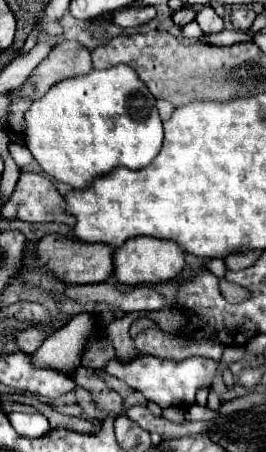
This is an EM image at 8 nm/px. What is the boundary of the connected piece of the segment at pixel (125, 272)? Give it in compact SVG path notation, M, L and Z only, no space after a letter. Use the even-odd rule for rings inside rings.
M138 236L126 240L120 248L114 250L114 276L118 282L128 286L140 286L140 284L160 284L166 280L172 280L176 274L184 268L184 252L178 248L178 244L170 240L158 240L148 236Z

